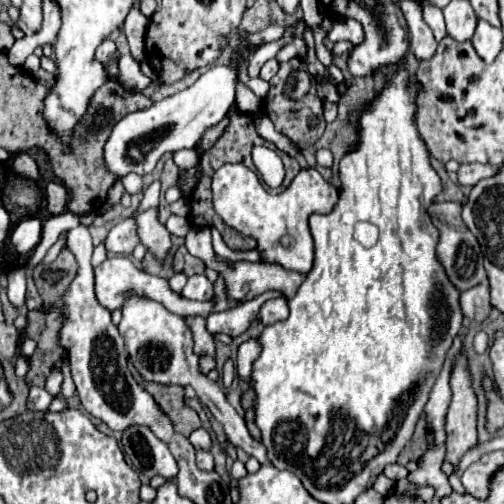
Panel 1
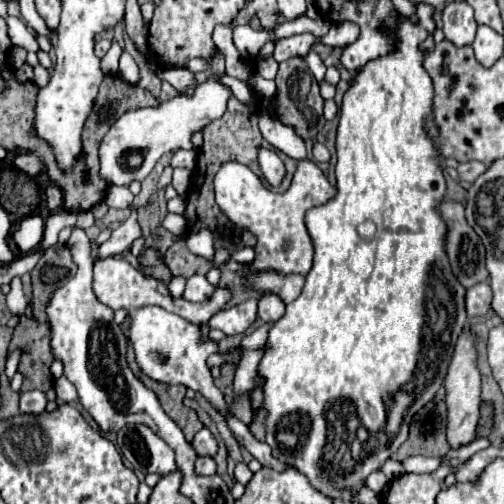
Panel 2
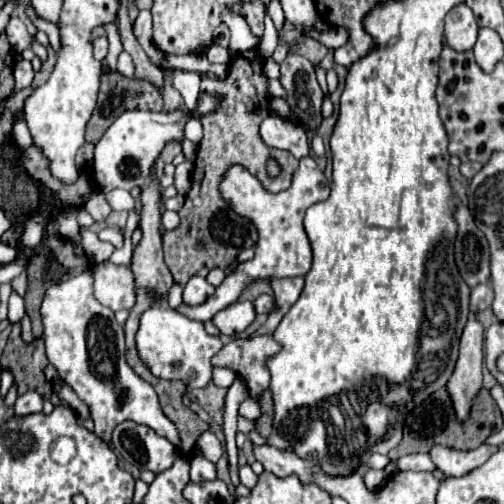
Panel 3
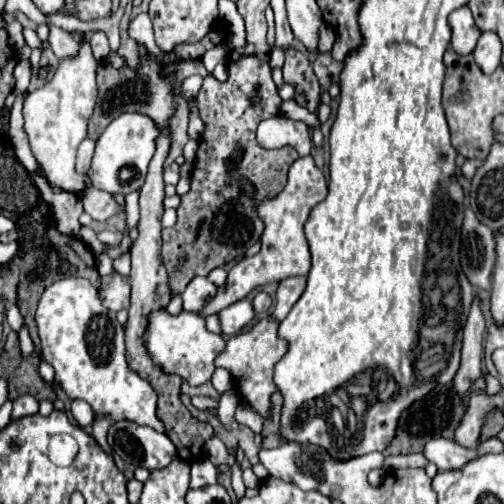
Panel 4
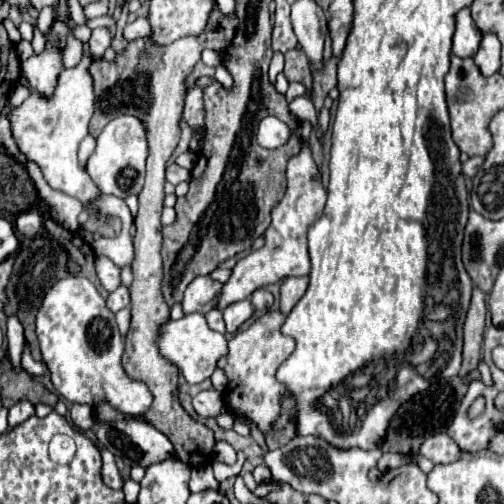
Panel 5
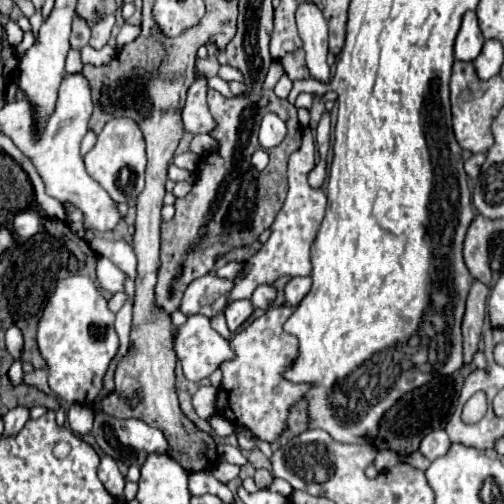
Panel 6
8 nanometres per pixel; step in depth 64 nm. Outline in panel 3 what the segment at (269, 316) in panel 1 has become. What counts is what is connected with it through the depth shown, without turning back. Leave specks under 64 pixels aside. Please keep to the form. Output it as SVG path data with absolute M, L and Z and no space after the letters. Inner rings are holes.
M262 294L260 298L256 298L254 306L256 306L256 312L258 312L258 314L270 314L276 304L274 304L274 298L272 298L272 296Z

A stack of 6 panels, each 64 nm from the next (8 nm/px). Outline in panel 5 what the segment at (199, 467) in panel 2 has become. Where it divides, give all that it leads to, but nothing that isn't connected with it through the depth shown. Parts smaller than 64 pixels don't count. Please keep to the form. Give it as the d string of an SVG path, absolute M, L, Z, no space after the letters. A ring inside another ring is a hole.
M212 464L200 466L200 468L192 468L190 492L202 492L202 490L208 490L208 488L220 490L220 484L218 484L218 480L212 474Z

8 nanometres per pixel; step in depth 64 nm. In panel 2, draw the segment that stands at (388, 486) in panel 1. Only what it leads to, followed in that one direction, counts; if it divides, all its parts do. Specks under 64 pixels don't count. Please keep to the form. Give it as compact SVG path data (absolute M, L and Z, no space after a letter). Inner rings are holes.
M382 470L372 472L372 474L368 476L368 480L366 480L366 486L368 486L370 490L374 490L374 492L382 494L382 492L388 488L388 478L384 476L384 472L382 472Z

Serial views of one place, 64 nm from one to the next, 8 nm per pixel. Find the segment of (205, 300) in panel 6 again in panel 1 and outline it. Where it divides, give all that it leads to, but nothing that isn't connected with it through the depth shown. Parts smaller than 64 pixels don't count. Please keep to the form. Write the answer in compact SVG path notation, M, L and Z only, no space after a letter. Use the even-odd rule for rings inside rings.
M200 274L200 276L190 276L190 278L188 278L188 284L186 284L184 290L182 290L182 296L184 296L186 300L210 300L212 294L214 294L212 282L210 282L204 274Z

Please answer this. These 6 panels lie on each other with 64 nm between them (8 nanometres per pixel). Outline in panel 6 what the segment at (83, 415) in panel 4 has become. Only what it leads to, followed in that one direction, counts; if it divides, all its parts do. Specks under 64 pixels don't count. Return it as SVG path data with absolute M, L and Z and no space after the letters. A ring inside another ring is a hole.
M72 404L68 408L68 426L72 432L76 434L88 434L92 430L92 422L94 422L94 412L90 406L86 404Z

